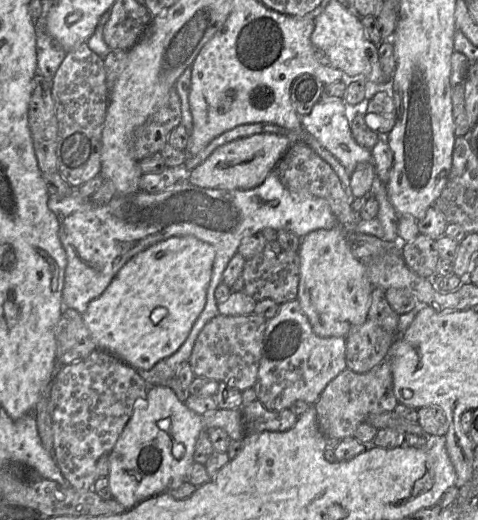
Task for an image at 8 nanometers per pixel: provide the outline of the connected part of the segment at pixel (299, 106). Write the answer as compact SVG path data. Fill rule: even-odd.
M310 74L296 78L290 90L290 99L295 112L300 116L308 115L320 100L324 84Z

